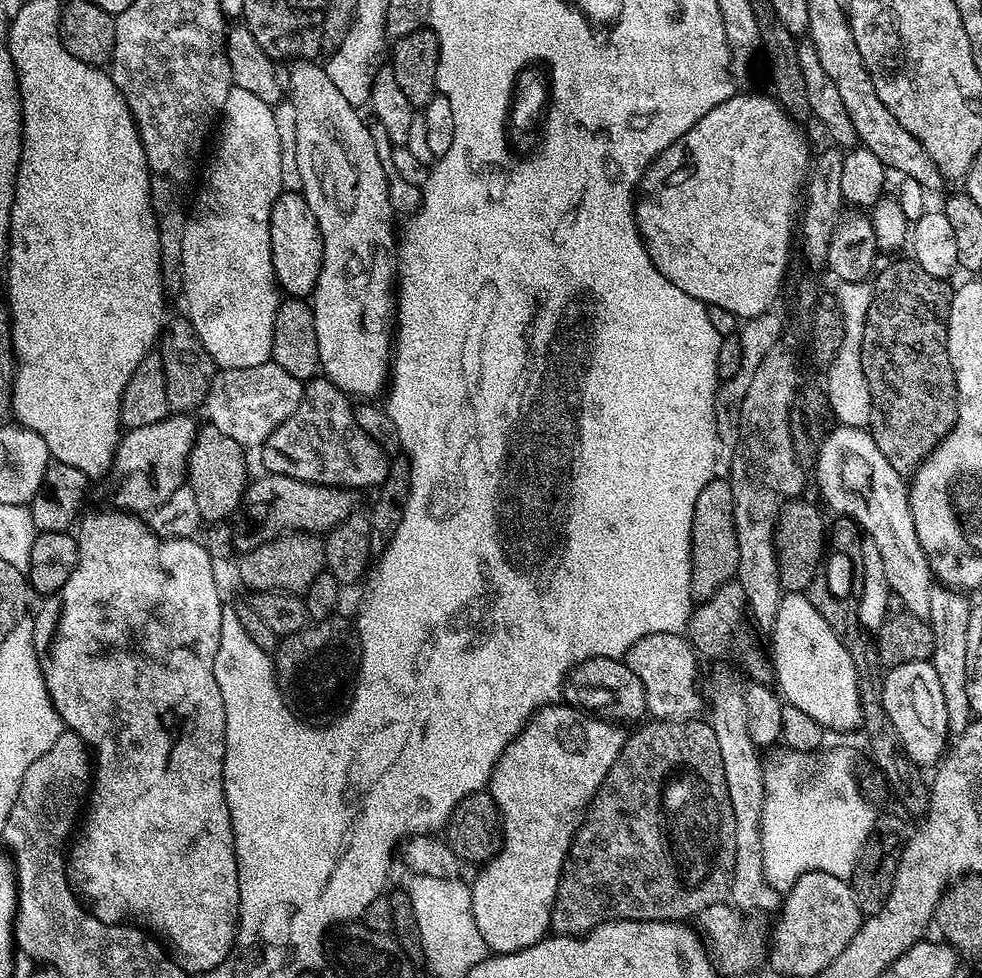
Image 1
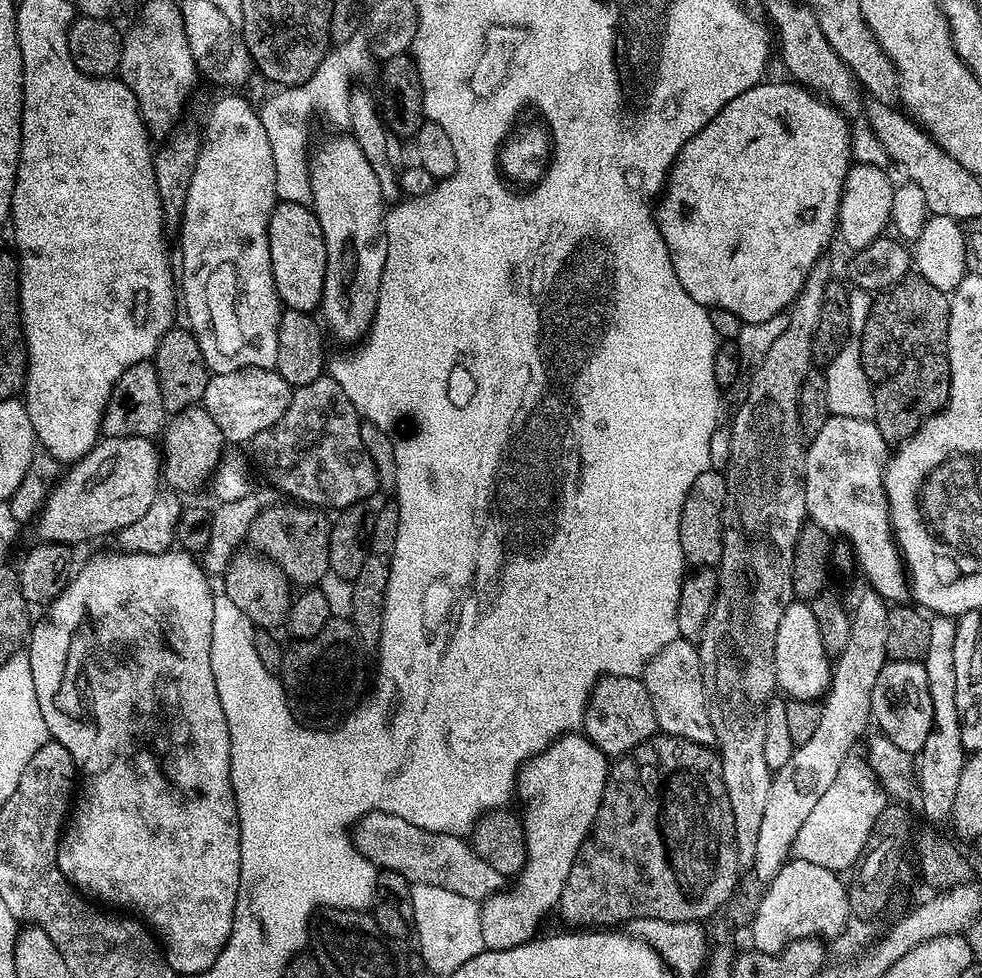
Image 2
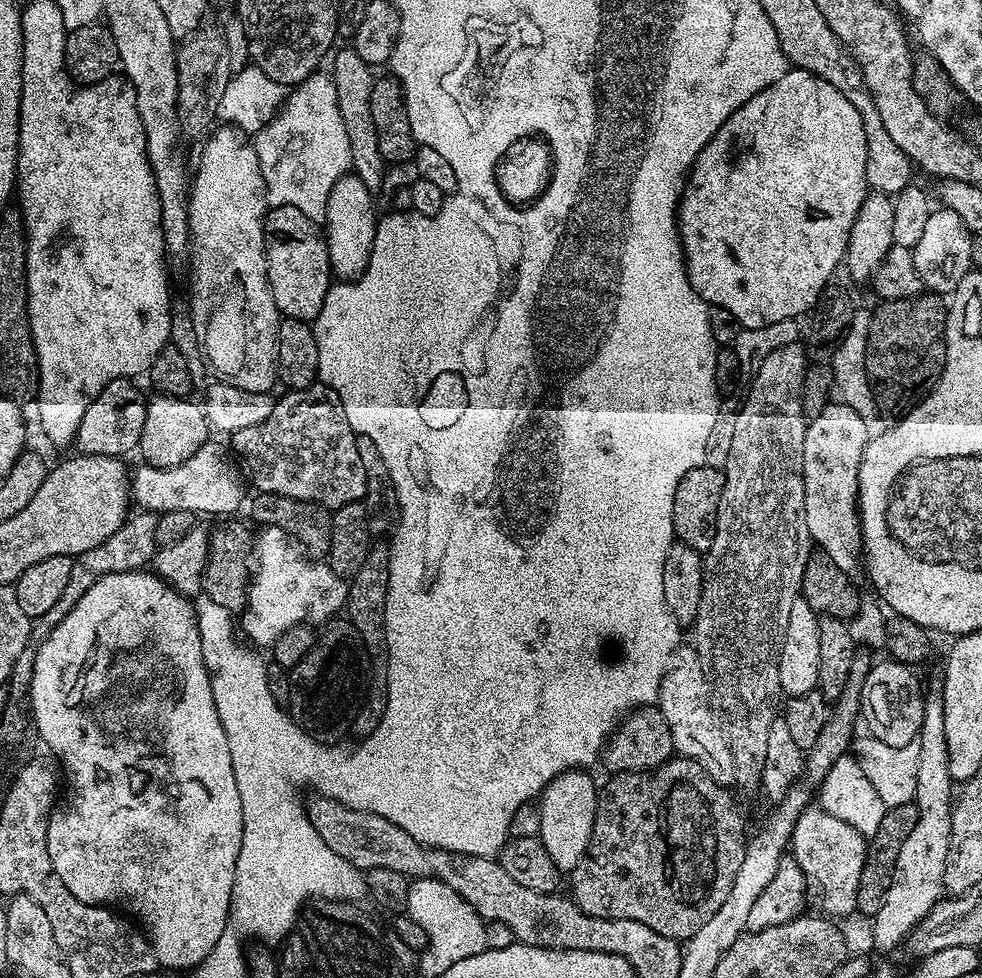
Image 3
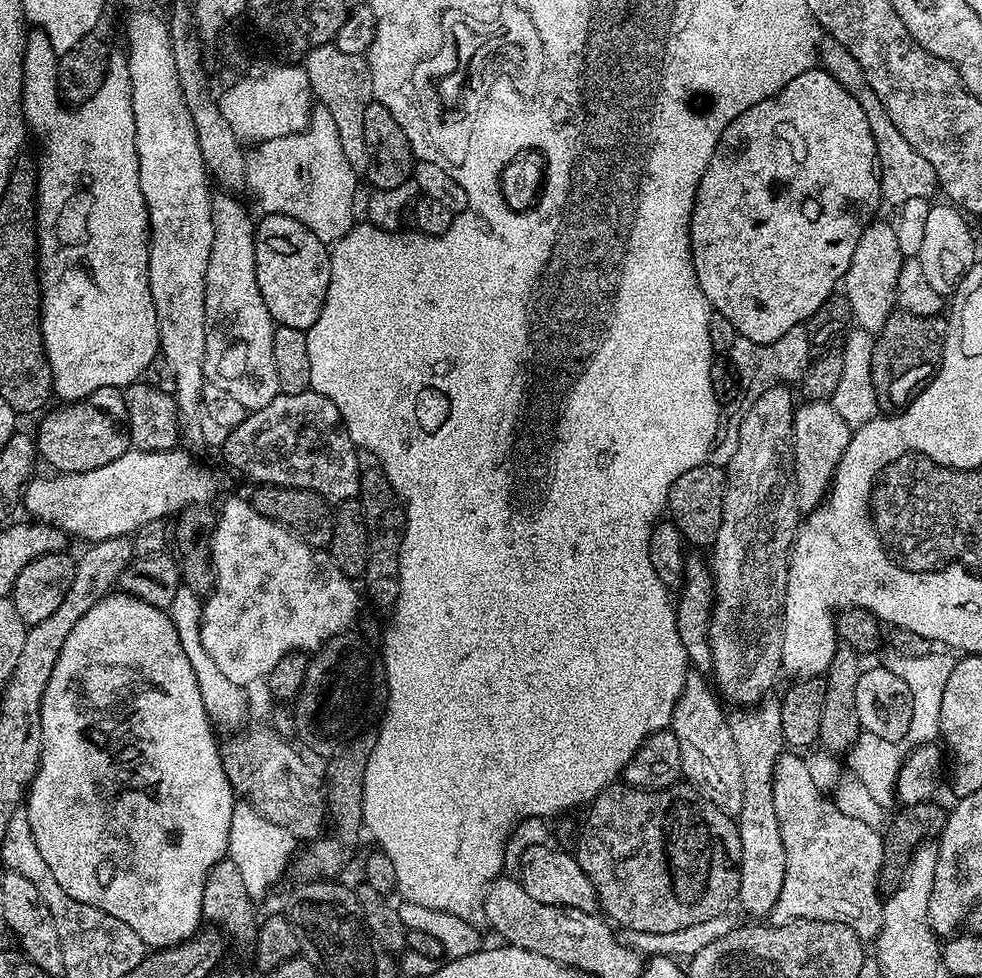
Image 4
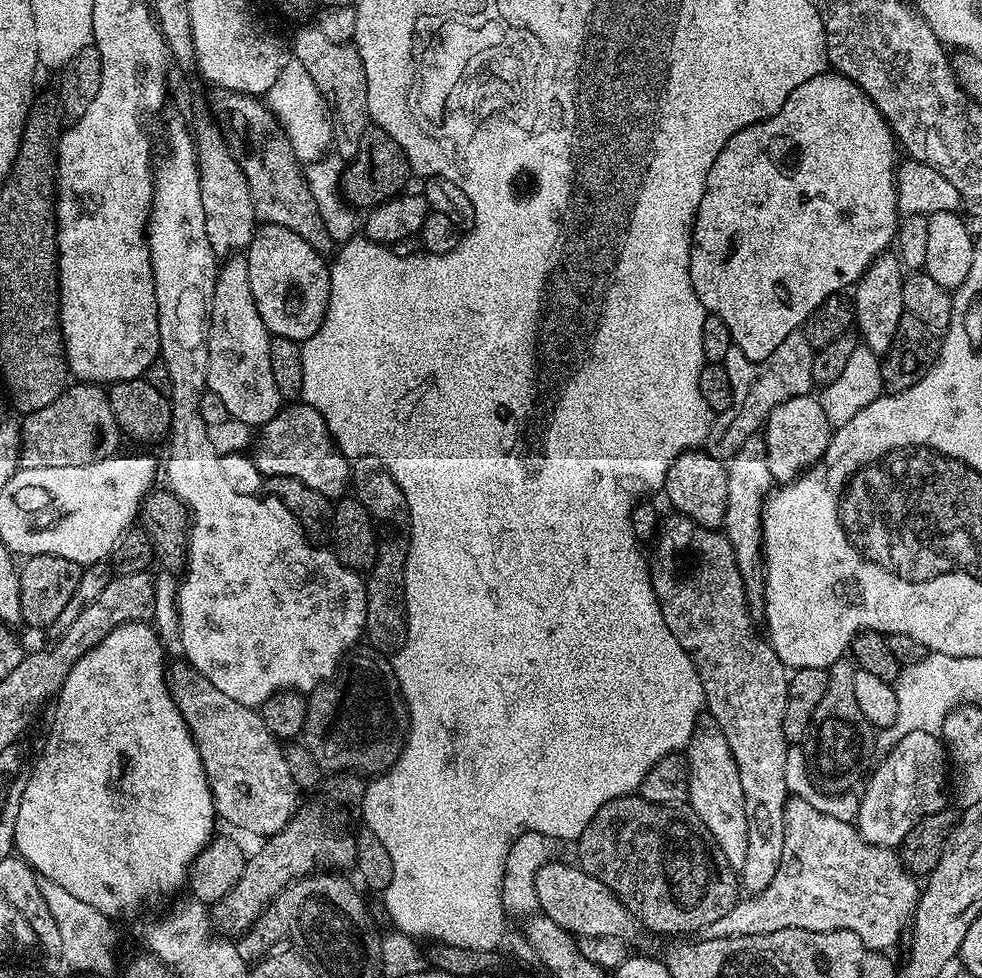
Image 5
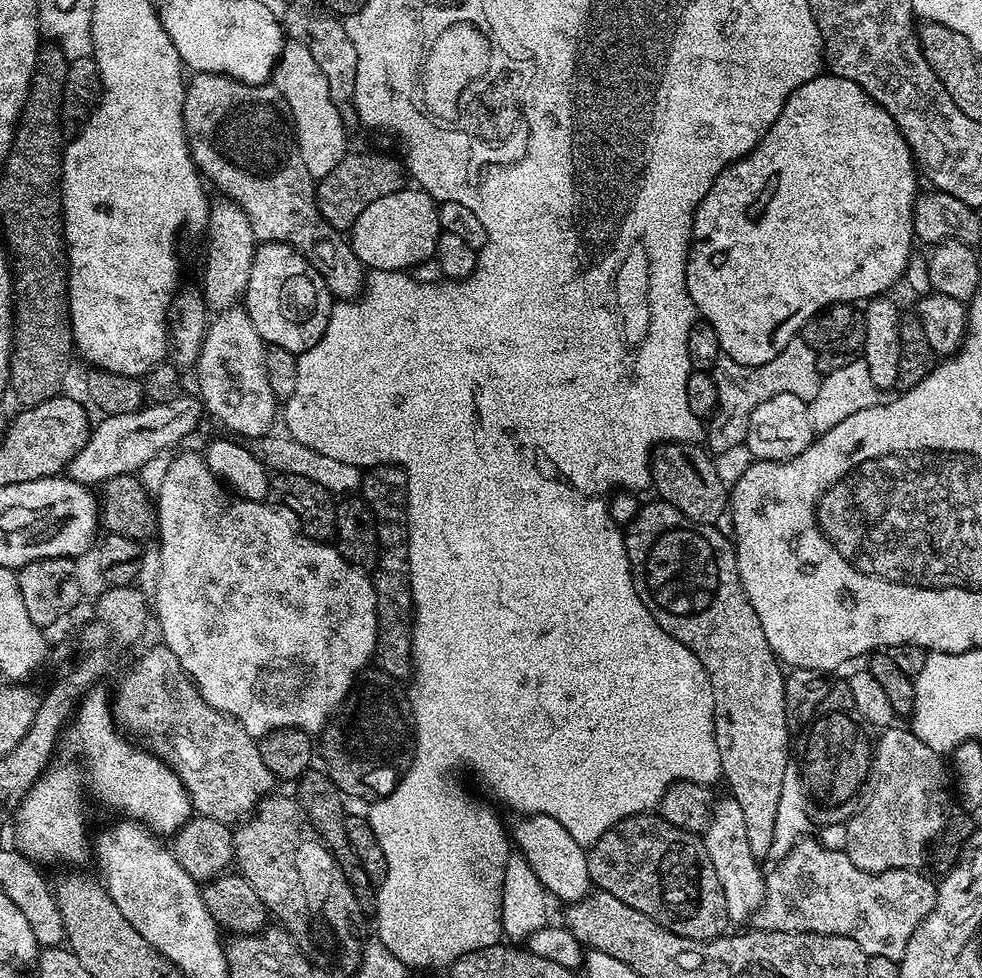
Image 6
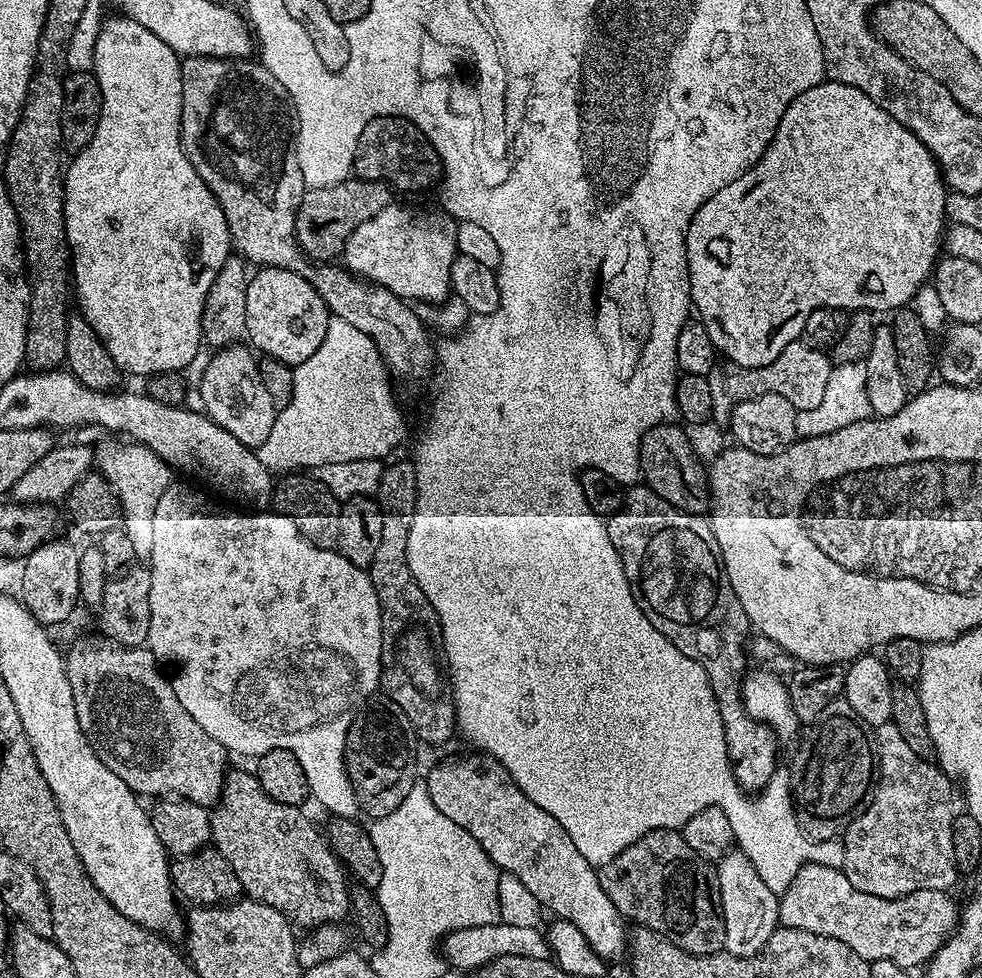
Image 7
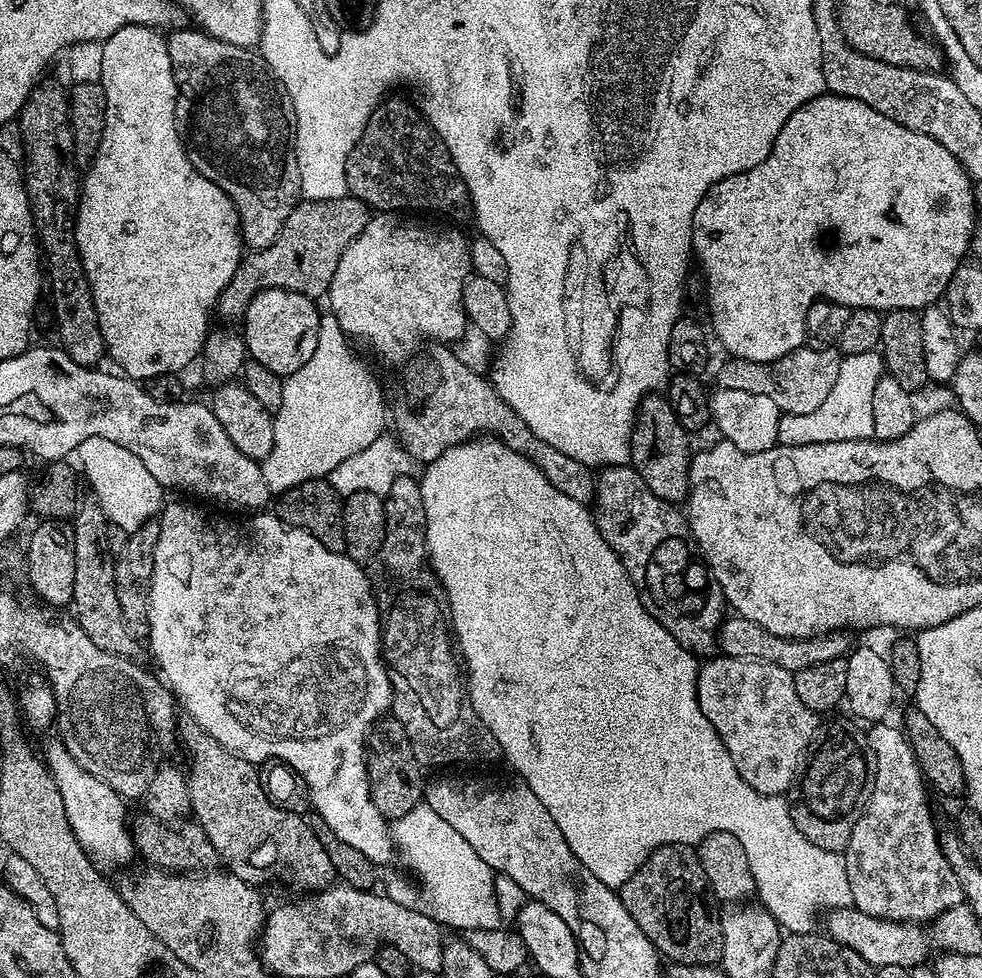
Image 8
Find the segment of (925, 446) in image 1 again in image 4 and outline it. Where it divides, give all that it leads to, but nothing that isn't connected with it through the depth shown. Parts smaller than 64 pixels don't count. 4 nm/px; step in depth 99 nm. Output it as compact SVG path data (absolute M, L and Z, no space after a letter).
M894 310L886 318L886 326L874 336L874 350L870 374L874 382L877 405L884 410L903 410L912 397L936 375L944 357L944 334L947 319L940 316L919 316L903 310Z

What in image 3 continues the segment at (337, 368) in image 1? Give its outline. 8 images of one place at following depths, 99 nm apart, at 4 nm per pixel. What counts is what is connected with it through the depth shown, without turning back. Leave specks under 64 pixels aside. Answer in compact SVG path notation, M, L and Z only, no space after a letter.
M347 174L334 182L326 202L322 231L328 241L328 261L332 263L333 273L340 278L356 278L368 264L370 250L374 246L374 234L378 211L372 205L373 193L356 175Z

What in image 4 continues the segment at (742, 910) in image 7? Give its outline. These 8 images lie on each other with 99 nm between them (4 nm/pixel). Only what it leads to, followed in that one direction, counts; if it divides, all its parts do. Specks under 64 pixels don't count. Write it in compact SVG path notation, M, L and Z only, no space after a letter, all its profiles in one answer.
M695 670L689 671L682 694L674 706L670 730L678 738L678 746L682 750L682 776L687 783L695 786L700 795L708 799L719 812L739 814L742 810L742 766L738 763L738 750L734 750L734 734L730 734L728 717L725 709L720 709L721 701L713 685L709 681L708 685L704 680L707 679L701 673Z

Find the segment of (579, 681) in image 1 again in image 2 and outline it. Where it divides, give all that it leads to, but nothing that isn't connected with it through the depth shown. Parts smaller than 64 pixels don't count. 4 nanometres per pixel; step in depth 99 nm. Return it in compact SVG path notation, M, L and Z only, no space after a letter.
M601 676L588 698L582 732L609 758L625 756L630 750L642 746L642 742L657 735L652 696L646 690L643 679L632 676Z

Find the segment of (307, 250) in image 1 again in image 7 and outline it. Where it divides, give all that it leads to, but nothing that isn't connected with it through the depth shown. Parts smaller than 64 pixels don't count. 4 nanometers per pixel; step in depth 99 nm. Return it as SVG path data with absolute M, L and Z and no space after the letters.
M267 266L251 273L246 290L246 340L257 353L273 356L278 362L289 366L306 362L306 358L310 358L310 354L314 354L314 350L322 346L329 319L326 302L322 302L318 290L314 290L314 286L305 276L299 276L297 272L285 268Z

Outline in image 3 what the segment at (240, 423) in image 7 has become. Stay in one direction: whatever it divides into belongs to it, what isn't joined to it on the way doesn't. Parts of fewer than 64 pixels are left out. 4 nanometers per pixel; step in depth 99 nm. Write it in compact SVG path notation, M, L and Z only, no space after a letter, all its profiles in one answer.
M231 126L217 127L203 144L188 193L188 221L192 235L192 332L209 366L220 375L217 377L221 381L238 386L238 390L271 393L272 383L275 385L278 380L276 330L282 317L276 309L268 281L264 253L265 188L258 154L250 142L249 133Z

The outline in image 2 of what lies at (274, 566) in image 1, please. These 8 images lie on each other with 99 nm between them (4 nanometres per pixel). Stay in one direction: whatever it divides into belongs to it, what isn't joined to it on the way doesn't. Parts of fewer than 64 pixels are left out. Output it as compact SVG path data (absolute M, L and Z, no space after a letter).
M273 502L256 515L254 522L250 522L248 527L247 543L259 555L269 559L293 585L316 586L325 575L329 575L328 566L328 543L330 542L330 530L332 529L329 517L324 517L325 513L319 507L305 506L300 502L286 502L288 504L279 504Z

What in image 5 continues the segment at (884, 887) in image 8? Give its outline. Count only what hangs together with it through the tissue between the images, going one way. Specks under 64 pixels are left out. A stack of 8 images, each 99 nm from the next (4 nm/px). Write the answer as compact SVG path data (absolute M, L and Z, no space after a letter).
M914 730L910 734L899 737L895 742L897 744L885 754L884 761L881 764L879 761L871 769L870 775L863 785L864 793L859 793L859 808L854 819L857 832L867 844L893 850L899 849L906 834L910 834L910 830L923 816L945 811L950 804L950 757L946 751L945 741L937 733Z

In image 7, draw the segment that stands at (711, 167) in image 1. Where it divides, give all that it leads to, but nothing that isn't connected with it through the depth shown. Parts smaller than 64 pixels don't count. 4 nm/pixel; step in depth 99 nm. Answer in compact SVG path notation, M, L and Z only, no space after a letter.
M825 78L818 86L810 86L810 90L798 94L798 98L786 106L786 114L782 114L782 122L778 122L778 130L774 130L774 138L770 146L766 146L760 161L746 170L746 174L734 178L730 186L722 186L718 194L711 196L698 214L694 214L688 227L686 250L692 307L700 323L706 326L706 334L710 334L710 342L714 342L717 353L725 361L743 368L761 368L774 362L774 358L778 358L790 342L803 337L806 318L810 318L814 310L842 308L879 314L911 305L914 294L933 275L936 267L944 239L949 193L940 166L930 150L926 150L926 146L922 146L922 142L918 142L916 135L906 130L902 122L890 118L890 114L886 114L874 98L866 98L862 90Z

